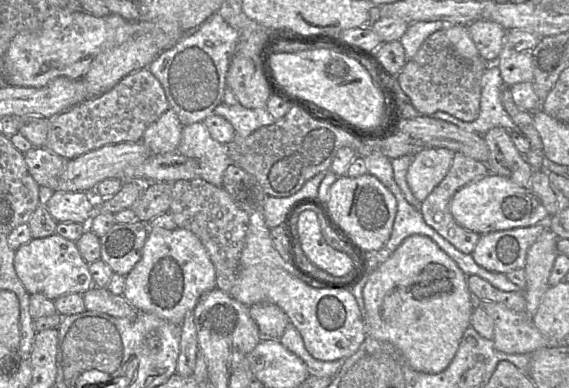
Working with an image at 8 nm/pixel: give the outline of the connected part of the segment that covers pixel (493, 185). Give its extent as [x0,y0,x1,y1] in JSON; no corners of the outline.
[449,174,549,235]

